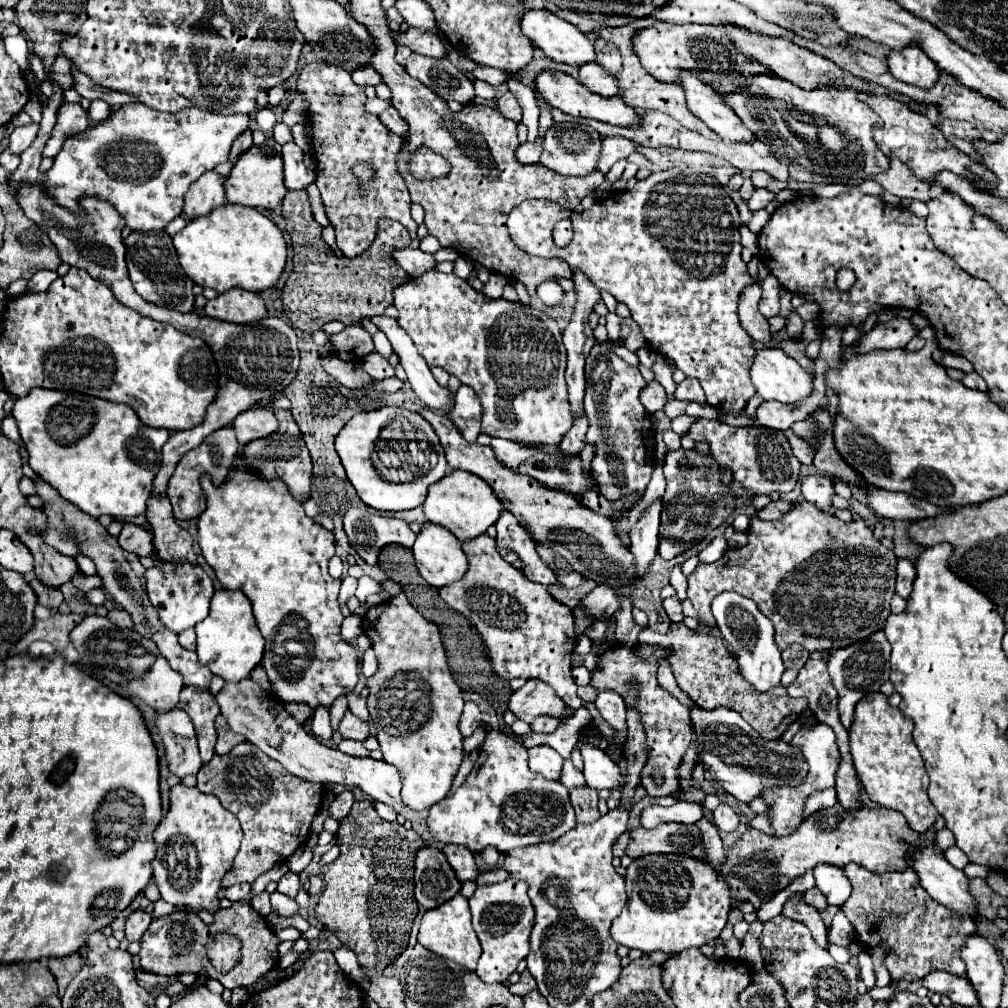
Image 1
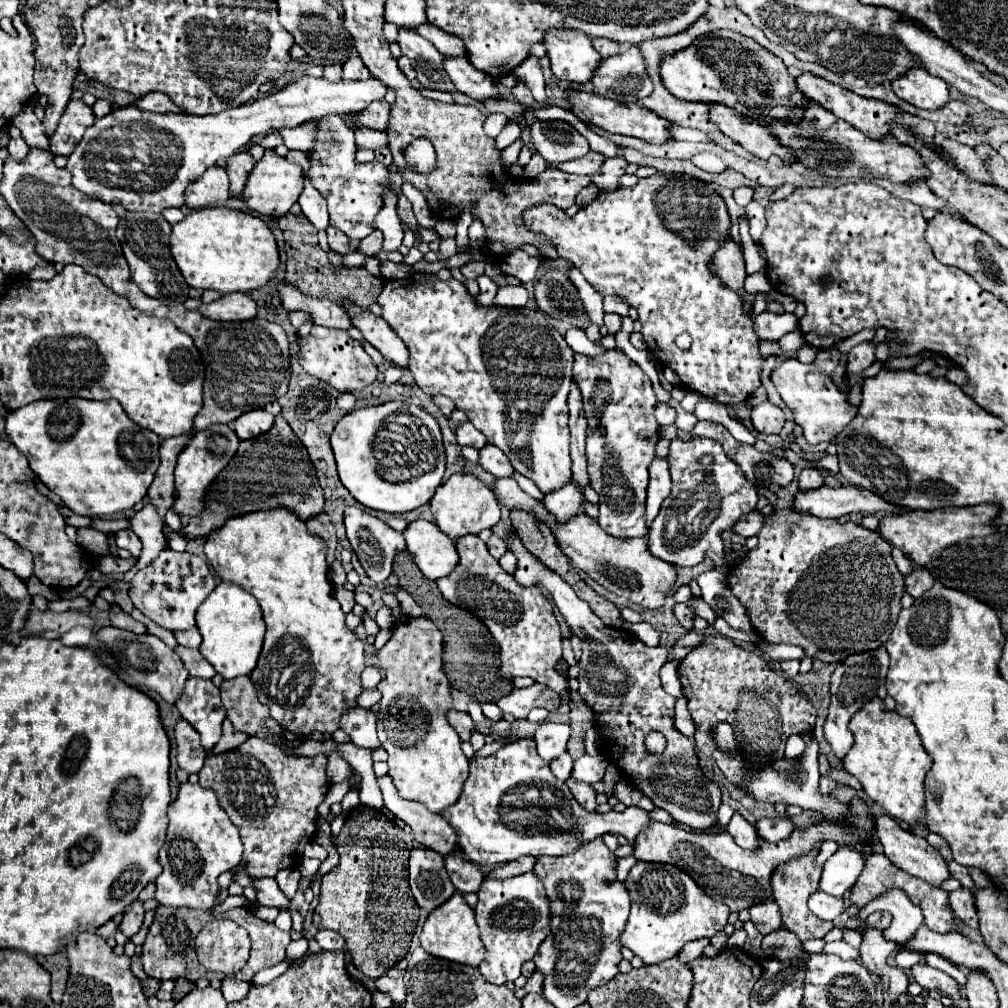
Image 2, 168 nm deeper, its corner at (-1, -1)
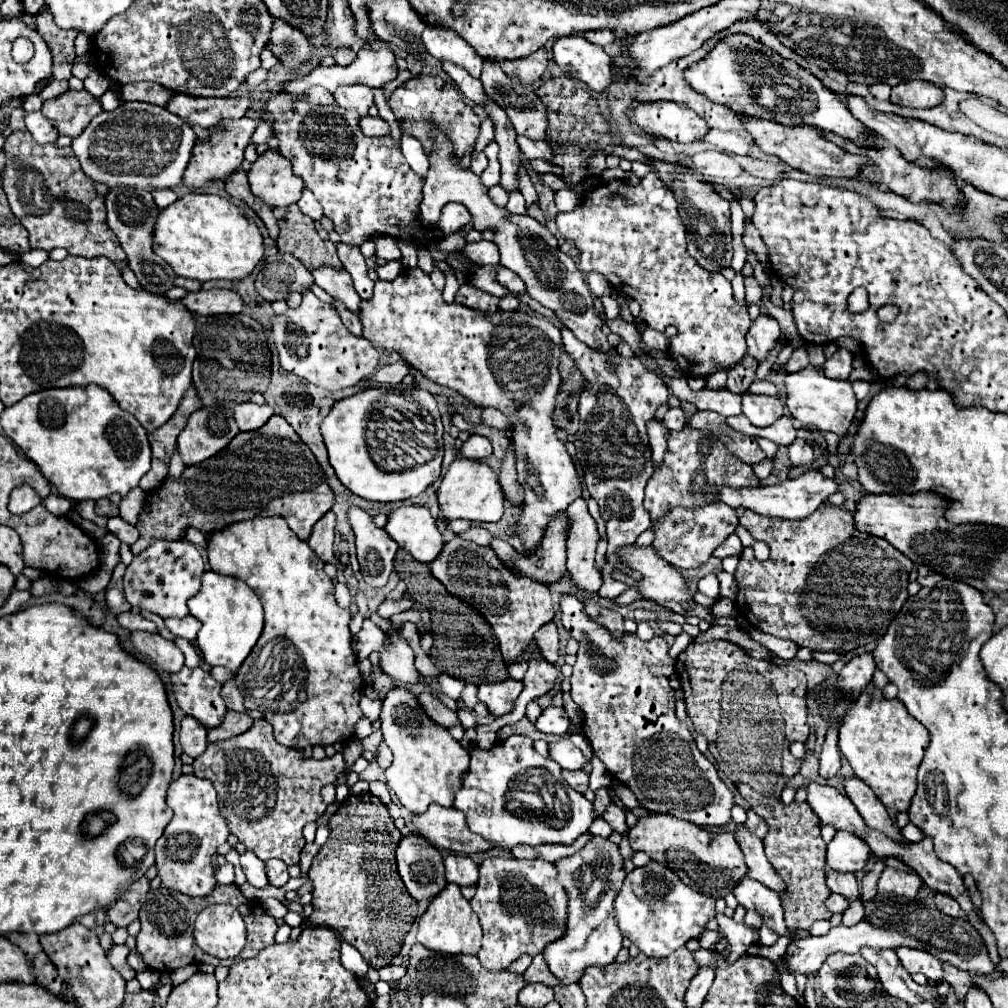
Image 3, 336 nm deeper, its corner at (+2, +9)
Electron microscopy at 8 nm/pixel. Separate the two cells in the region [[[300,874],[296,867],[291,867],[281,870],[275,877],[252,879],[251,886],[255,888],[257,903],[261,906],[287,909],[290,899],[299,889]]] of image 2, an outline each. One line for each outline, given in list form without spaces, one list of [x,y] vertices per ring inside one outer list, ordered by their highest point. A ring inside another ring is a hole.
[[[296,867],[285,868],[285,870],[281,870],[276,874],[276,883],[278,883],[278,887],[286,898],[291,899],[297,893],[296,891],[299,889],[298,882],[301,879],[300,874]]]
[[[260,877],[252,879],[252,885],[256,891],[257,903],[261,906],[287,909],[290,899],[286,898],[278,887],[275,877]]]

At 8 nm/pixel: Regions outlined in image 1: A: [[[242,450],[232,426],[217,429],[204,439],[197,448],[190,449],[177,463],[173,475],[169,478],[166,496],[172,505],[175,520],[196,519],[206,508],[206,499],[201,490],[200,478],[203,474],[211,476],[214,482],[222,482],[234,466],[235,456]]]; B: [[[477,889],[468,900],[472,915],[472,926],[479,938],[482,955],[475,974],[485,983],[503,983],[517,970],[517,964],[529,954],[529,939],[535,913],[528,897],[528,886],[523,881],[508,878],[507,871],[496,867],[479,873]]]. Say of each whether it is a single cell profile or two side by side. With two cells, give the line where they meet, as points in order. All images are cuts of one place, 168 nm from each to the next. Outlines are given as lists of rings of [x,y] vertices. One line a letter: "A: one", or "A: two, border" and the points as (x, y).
A: one
B: two, border (508, 878), (487, 885), (477, 886)

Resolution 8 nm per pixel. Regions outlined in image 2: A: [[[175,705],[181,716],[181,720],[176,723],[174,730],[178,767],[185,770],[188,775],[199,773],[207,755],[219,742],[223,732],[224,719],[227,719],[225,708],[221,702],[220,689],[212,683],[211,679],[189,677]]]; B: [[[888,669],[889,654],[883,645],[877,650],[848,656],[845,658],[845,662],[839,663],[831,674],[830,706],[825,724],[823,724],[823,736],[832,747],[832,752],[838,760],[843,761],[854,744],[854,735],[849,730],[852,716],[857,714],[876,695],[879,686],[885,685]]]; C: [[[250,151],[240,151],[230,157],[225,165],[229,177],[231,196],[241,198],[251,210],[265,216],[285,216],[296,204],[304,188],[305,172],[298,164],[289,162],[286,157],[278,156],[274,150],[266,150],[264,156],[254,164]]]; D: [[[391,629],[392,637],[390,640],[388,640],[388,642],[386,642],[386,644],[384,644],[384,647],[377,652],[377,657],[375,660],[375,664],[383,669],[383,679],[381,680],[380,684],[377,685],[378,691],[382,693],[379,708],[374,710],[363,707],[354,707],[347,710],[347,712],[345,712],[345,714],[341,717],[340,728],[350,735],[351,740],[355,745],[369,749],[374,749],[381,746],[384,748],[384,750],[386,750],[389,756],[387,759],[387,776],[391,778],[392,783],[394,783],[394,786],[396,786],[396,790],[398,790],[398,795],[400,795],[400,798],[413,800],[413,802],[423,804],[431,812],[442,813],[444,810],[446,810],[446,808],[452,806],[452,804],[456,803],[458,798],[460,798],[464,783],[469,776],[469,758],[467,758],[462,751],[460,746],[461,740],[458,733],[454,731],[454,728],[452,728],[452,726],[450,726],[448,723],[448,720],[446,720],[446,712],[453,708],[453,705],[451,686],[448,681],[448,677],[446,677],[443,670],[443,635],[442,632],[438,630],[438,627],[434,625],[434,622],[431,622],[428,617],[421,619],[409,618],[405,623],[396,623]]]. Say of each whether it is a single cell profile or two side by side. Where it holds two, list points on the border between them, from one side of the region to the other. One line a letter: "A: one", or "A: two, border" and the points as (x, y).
A: two, border (181, 719), (185, 719), (197, 731), (200, 744), (208, 753)
B: one
C: two, border (255, 164), (247, 175), (242, 187), (241, 198)
D: two, border (376, 710), (376, 733), (381, 745)

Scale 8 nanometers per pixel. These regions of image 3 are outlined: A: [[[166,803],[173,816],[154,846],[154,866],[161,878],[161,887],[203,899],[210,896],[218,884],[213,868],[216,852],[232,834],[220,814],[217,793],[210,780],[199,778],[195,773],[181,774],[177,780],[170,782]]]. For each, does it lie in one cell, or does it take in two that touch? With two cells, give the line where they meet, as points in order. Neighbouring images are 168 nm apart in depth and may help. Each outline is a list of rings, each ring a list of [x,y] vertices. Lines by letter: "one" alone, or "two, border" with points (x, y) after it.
A: one

